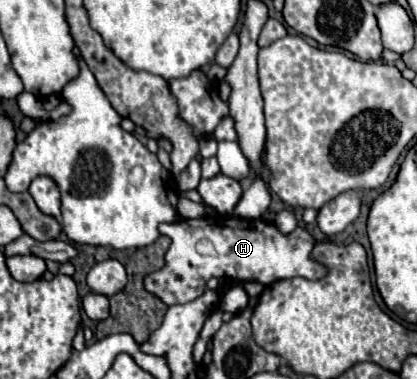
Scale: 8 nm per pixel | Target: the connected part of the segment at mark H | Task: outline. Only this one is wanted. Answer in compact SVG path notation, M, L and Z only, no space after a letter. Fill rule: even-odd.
M197 218L197 220L179 220L179 222L171 222L171 224L159 224L159 232L171 238L171 248L167 250L165 266L159 272L149 274L145 278L145 288L149 292L157 294L167 306L185 304L185 302L199 298L203 294L209 278L231 278L231 280L237 278L239 282L259 282L259 284L267 286L267 284L273 284L275 280L293 278L293 276L303 276L309 280L317 280L317 278L325 276L325 268L319 262L311 260L311 250L315 246L315 240L303 226L297 226L295 232L285 236L277 230L275 224L263 222L261 218L259 220L235 218L235 226L225 226L221 218ZM201 240L211 244L209 252L205 252L205 254L201 254L201 250L199 250Z

